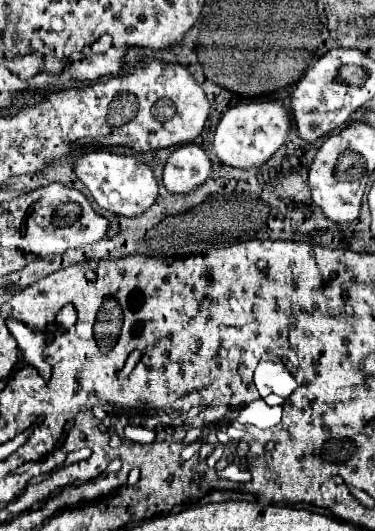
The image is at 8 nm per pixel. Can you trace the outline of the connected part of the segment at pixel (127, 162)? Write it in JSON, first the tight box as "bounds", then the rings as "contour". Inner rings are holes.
{"bounds":[72,149,158,217],"contour":[[[96,149],[96,151],[74,157],[72,165],[74,165],[74,173],[90,189],[96,203],[102,209],[108,209],[112,213],[126,213],[126,217],[140,215],[158,197],[158,181],[152,169],[140,163],[134,155],[120,155],[120,153]]]}

